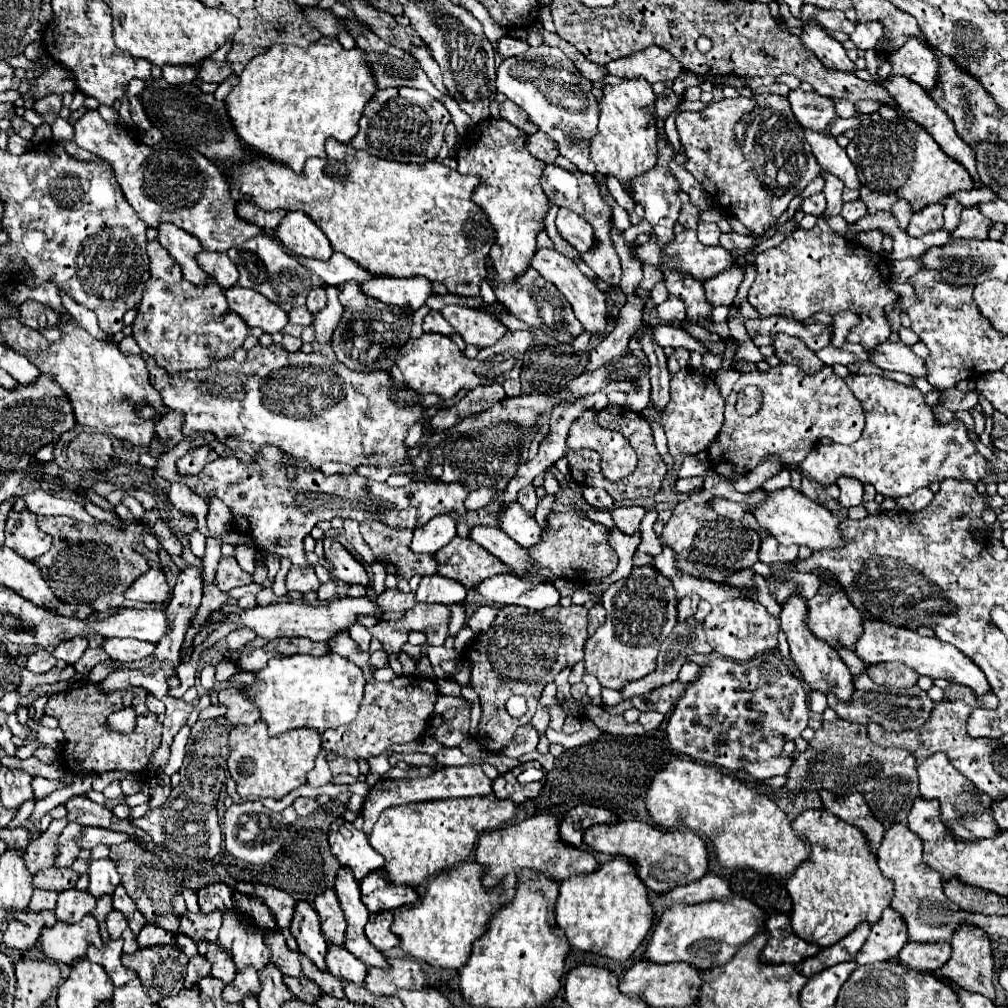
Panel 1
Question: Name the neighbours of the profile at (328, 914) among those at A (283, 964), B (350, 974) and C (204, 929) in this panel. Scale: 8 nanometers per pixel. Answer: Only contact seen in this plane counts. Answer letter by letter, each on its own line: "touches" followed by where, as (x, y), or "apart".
A: apart
B: touches (336, 943)
C: apart

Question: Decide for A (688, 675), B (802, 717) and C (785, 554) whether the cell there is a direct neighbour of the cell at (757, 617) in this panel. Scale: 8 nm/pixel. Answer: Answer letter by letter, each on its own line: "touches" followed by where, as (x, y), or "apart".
A: apart
B: touches (747, 659)
C: apart

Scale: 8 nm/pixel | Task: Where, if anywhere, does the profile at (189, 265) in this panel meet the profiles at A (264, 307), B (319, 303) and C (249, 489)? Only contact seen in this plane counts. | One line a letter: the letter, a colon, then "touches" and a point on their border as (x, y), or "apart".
A: apart
B: apart
C: apart

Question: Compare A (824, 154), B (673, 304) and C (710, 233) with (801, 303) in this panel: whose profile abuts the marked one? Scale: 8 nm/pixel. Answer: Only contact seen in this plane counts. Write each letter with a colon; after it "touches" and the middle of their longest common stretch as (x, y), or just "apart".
A: touches (836, 176)
B: apart
C: apart

